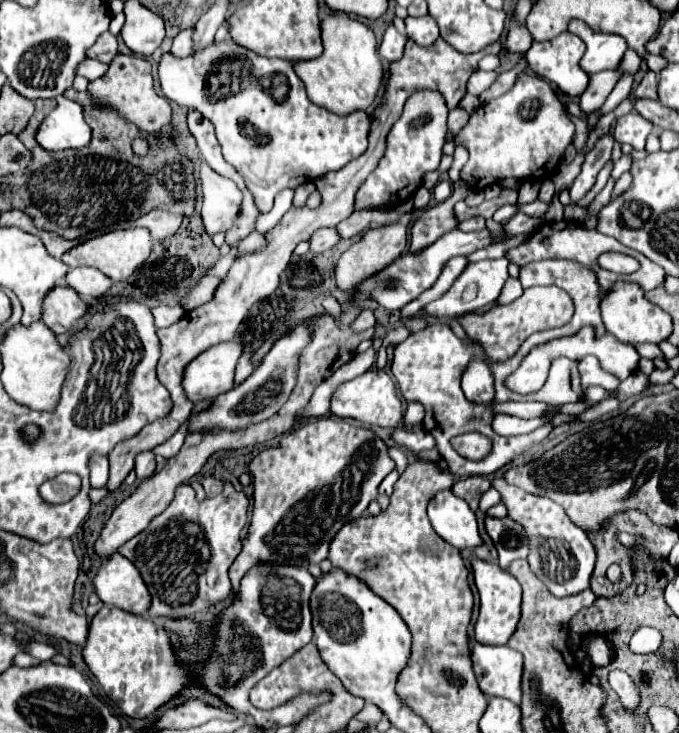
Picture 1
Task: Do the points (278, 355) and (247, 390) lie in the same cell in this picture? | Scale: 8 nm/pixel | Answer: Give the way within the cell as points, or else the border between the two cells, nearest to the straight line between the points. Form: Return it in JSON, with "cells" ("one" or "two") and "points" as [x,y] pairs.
{"cells":"one","points":[[263,373]]}

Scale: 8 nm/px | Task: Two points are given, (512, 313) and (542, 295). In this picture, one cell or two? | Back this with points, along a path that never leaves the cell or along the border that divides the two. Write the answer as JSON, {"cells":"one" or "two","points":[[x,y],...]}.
{"cells":"one","points":[[524,300]]}

